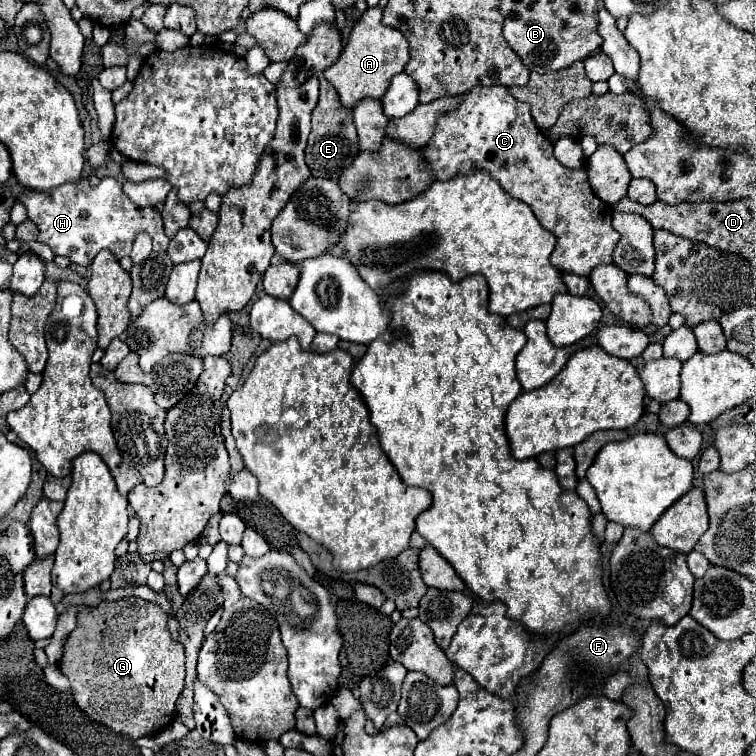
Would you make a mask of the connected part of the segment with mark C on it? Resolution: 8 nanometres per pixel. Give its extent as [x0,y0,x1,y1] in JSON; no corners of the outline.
[422,86,620,276]

